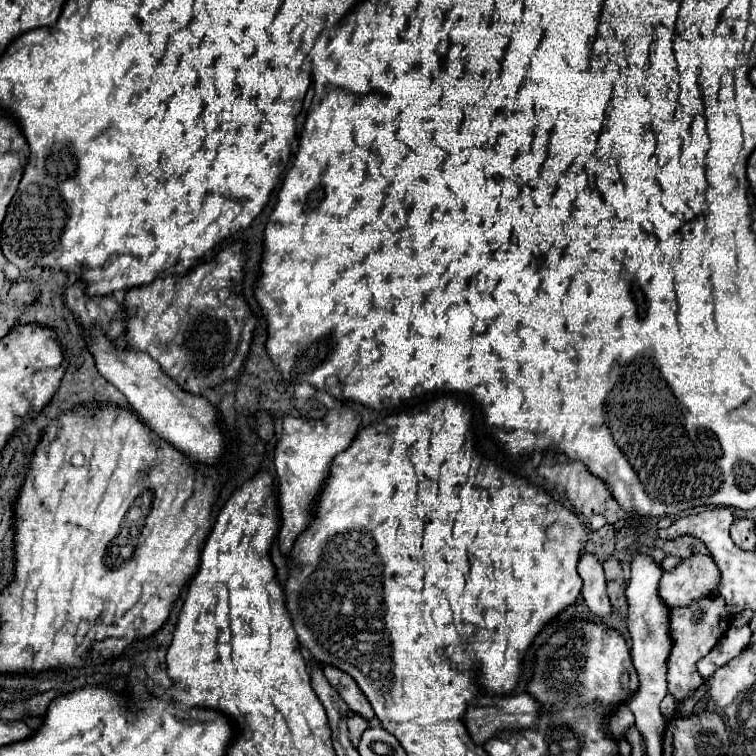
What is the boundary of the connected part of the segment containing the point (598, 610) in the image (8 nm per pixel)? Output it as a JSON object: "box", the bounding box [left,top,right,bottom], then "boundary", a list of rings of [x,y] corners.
{"box":[579,552,613,620],"boundary":[[[585,552],[579,560],[579,576],[583,580],[583,598],[591,614],[601,620],[609,618],[613,612],[613,606],[605,592],[605,576],[603,576],[601,562],[595,556]]]}

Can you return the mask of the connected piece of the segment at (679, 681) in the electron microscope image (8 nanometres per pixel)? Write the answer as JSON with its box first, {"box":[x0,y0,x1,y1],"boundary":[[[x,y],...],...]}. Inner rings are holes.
{"box":[667,596,729,700],"boundary":[[[715,596],[715,598],[701,598],[697,604],[691,604],[691,606],[683,606],[683,608],[671,608],[671,636],[673,636],[673,650],[671,650],[671,656],[669,656],[669,662],[667,662],[667,682],[669,682],[669,694],[677,696],[677,700],[681,696],[685,696],[685,692],[701,686],[703,682],[703,676],[697,672],[697,662],[707,656],[711,652],[711,648],[717,644],[717,640],[727,632],[729,628],[729,612],[725,608],[725,602],[721,600],[721,596]],[[695,614],[701,614],[699,622],[695,622]]]}

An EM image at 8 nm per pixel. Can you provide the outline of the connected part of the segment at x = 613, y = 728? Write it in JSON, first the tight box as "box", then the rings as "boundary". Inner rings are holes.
{"box":[607,705,634,742],"boundary":[[[623,705],[617,714],[609,720],[607,732],[609,732],[609,736],[611,736],[615,742],[621,742],[621,740],[625,738],[627,730],[633,726],[634,722],[634,714],[626,705]]]}

